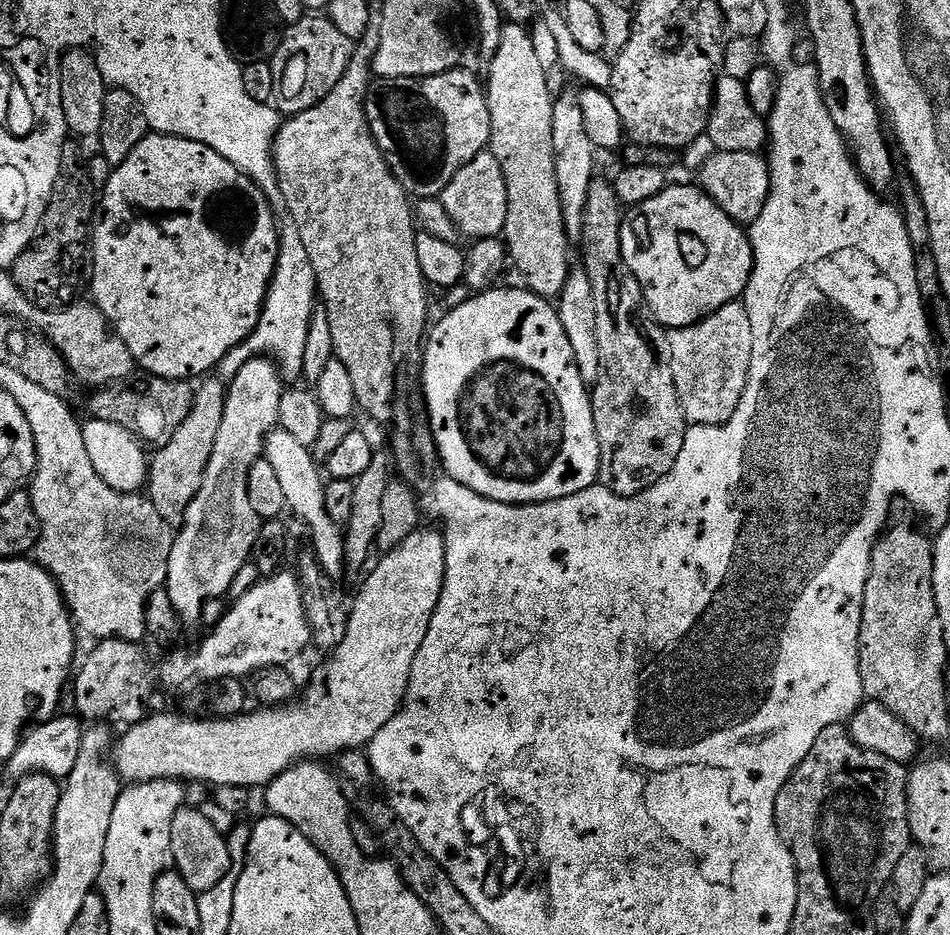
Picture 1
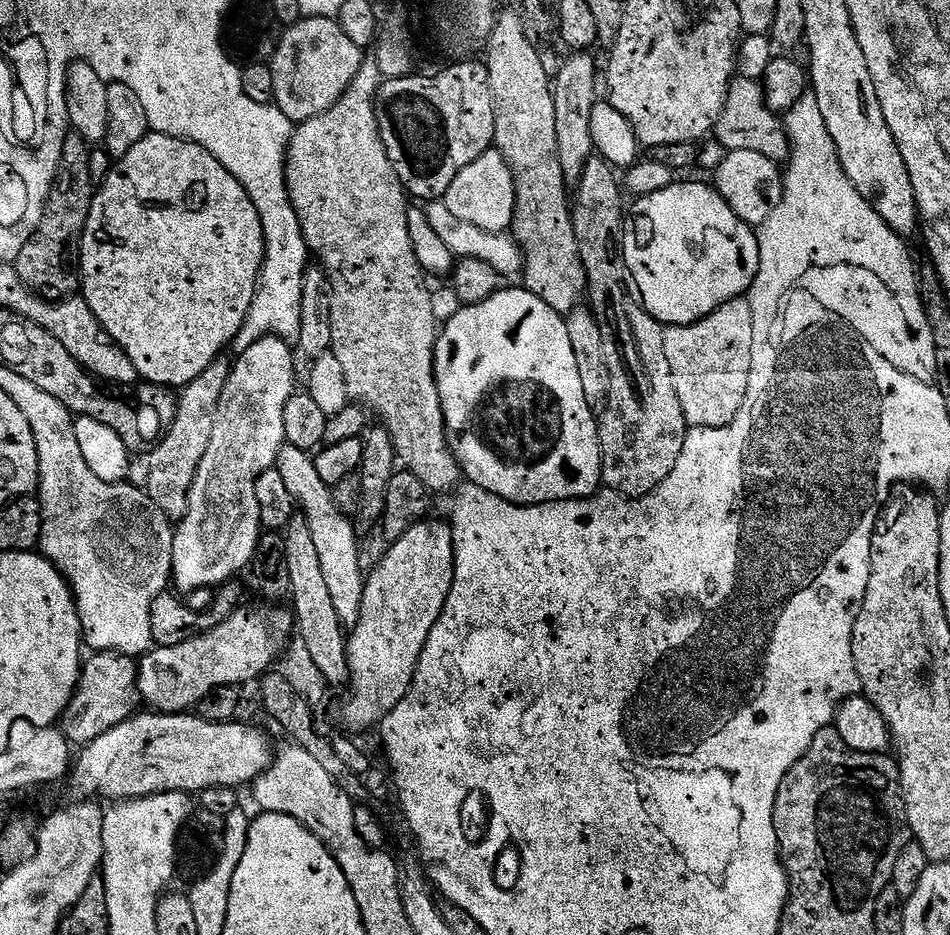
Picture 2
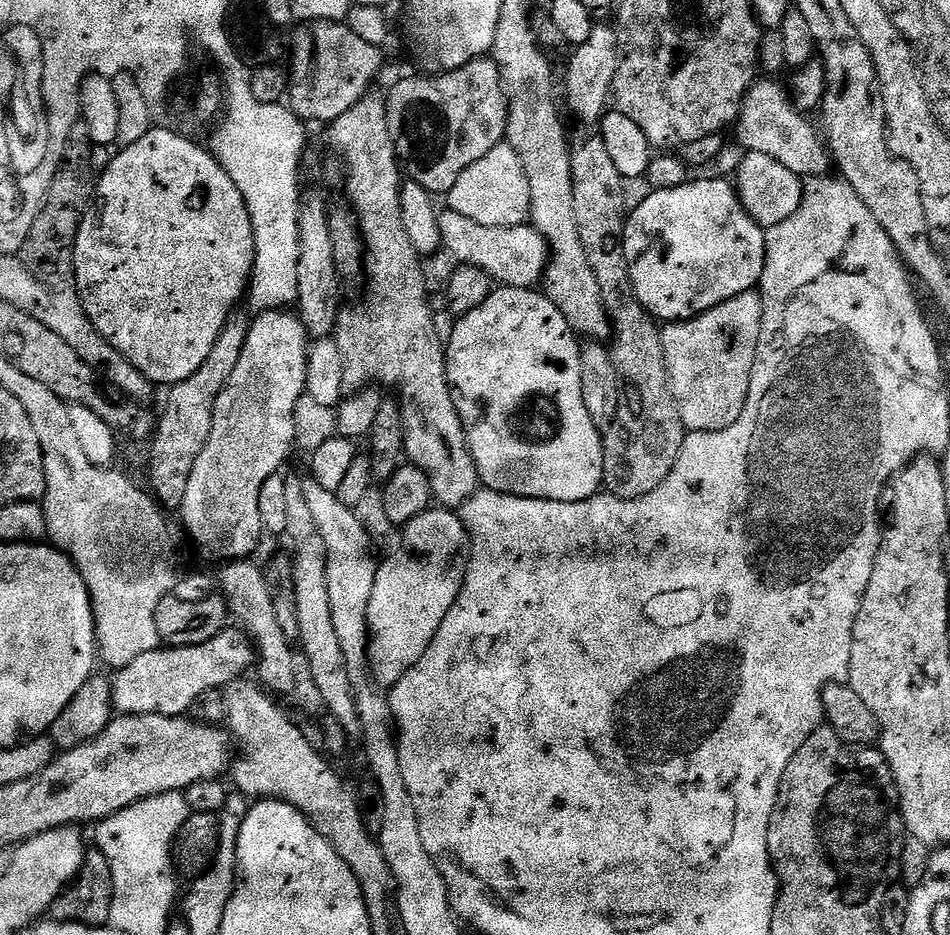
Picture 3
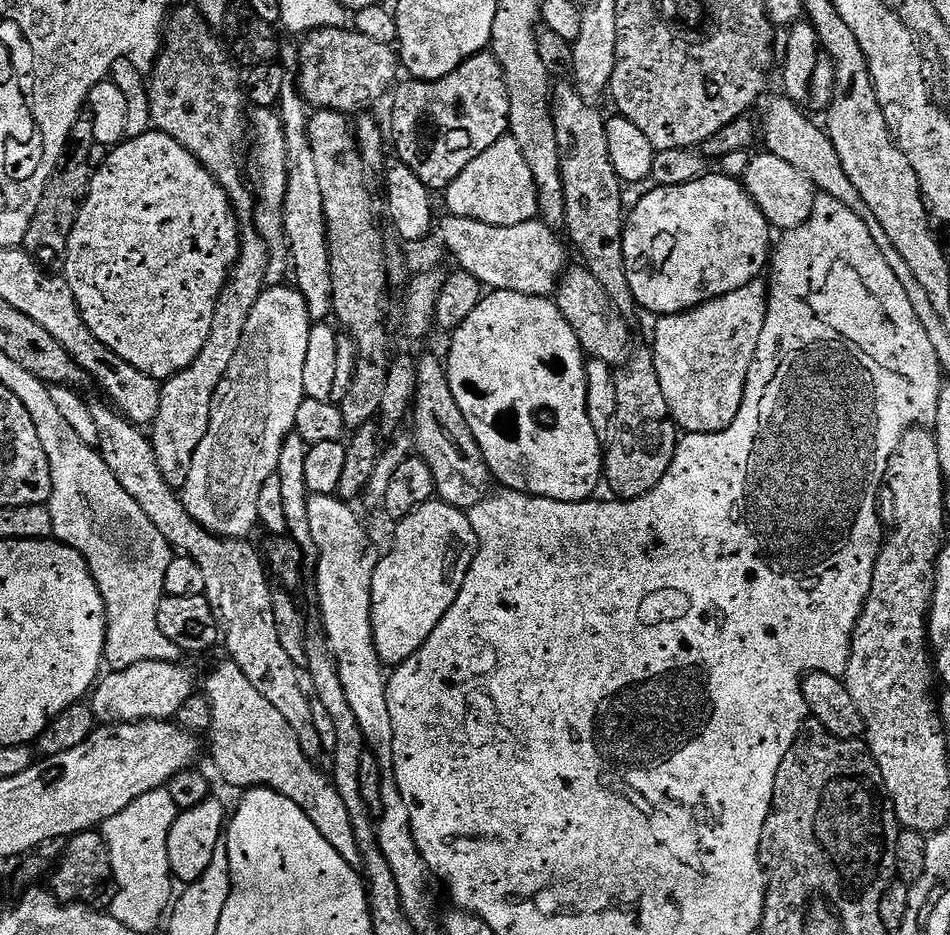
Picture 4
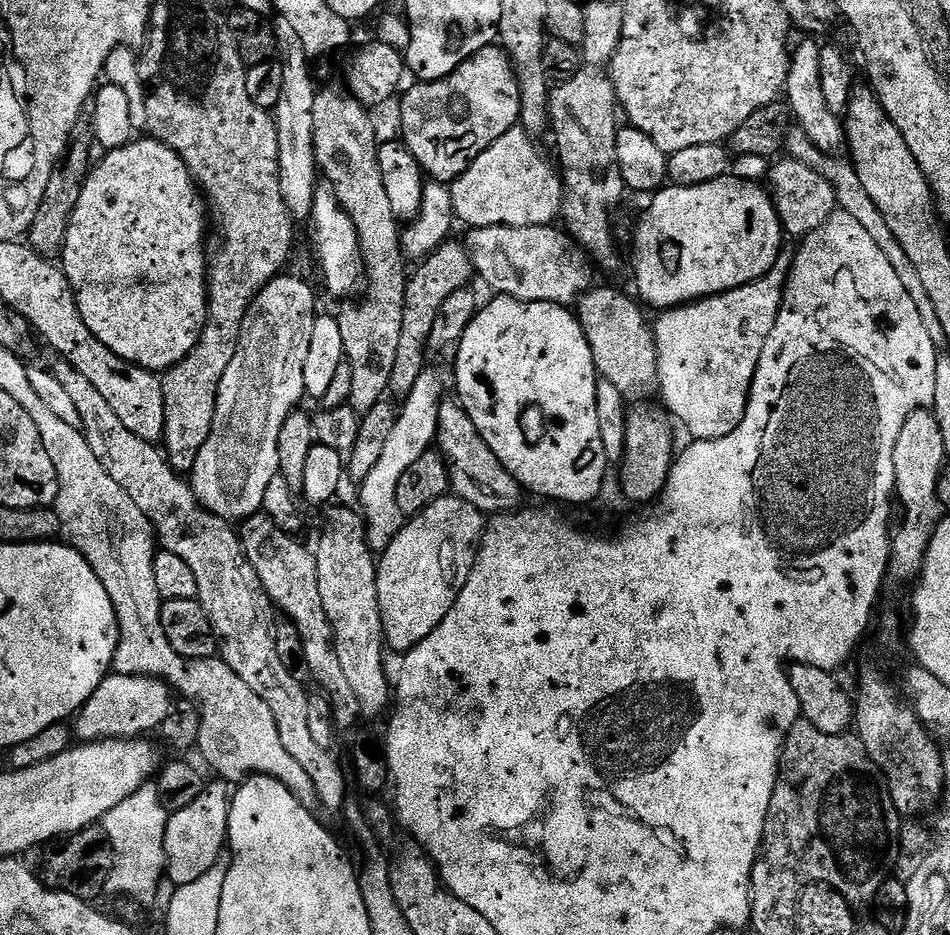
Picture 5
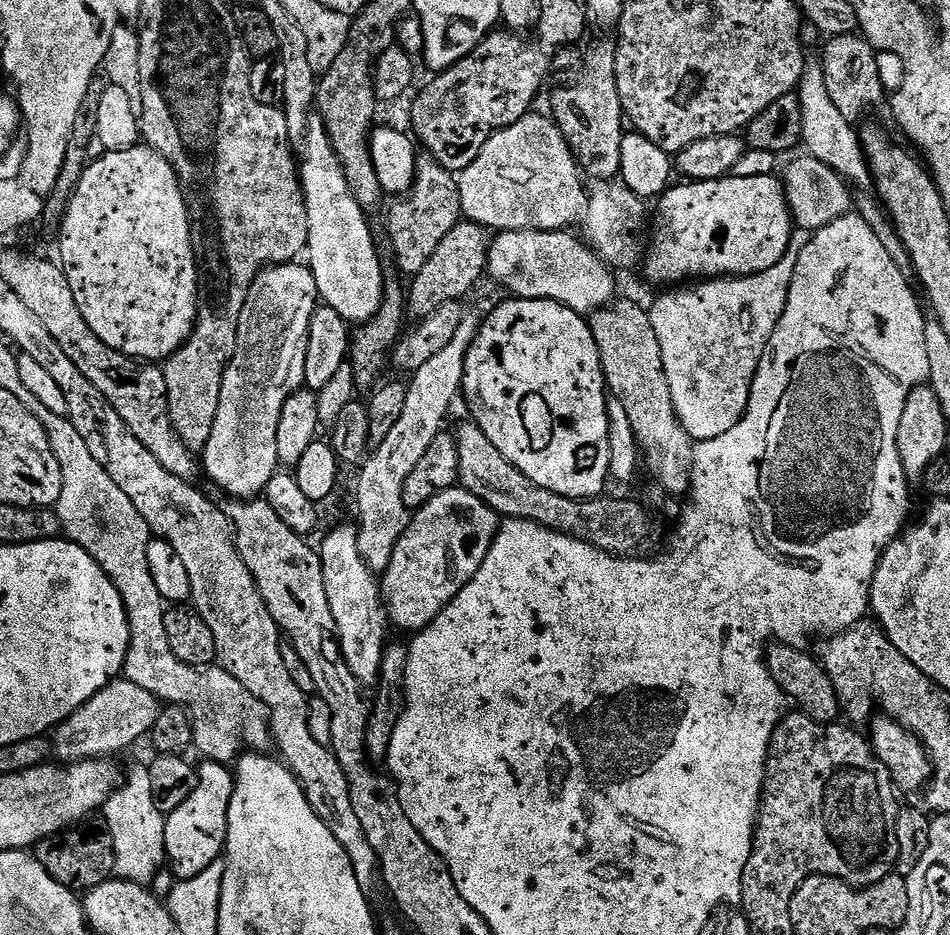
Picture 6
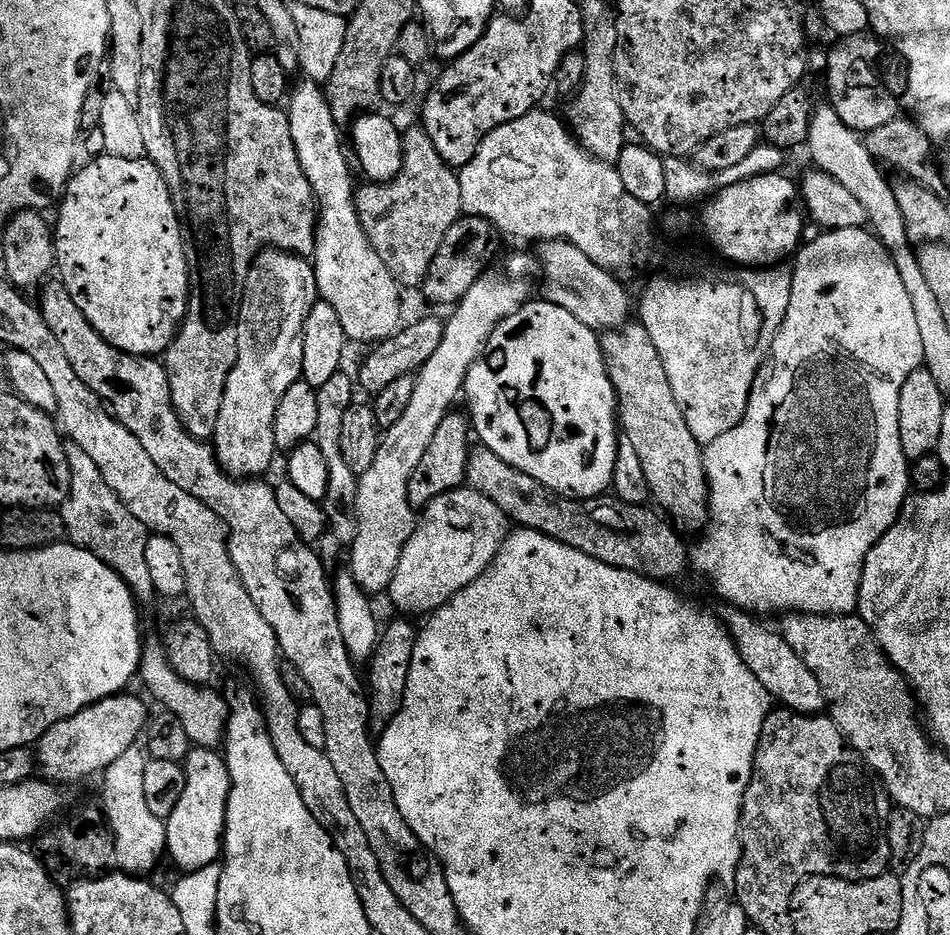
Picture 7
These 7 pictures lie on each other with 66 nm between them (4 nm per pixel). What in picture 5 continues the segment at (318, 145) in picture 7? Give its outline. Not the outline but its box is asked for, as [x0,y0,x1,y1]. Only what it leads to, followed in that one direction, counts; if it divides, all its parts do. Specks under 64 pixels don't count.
[310,187,365,298]

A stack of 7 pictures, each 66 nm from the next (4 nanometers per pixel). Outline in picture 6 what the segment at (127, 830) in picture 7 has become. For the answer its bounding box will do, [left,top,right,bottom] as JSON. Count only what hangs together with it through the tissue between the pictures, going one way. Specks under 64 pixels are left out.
[102,766,166,885]

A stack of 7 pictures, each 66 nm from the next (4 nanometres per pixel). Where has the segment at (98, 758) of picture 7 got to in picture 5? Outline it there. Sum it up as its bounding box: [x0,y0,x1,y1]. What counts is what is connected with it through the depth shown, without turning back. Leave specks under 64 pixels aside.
[74,674,174,741]

